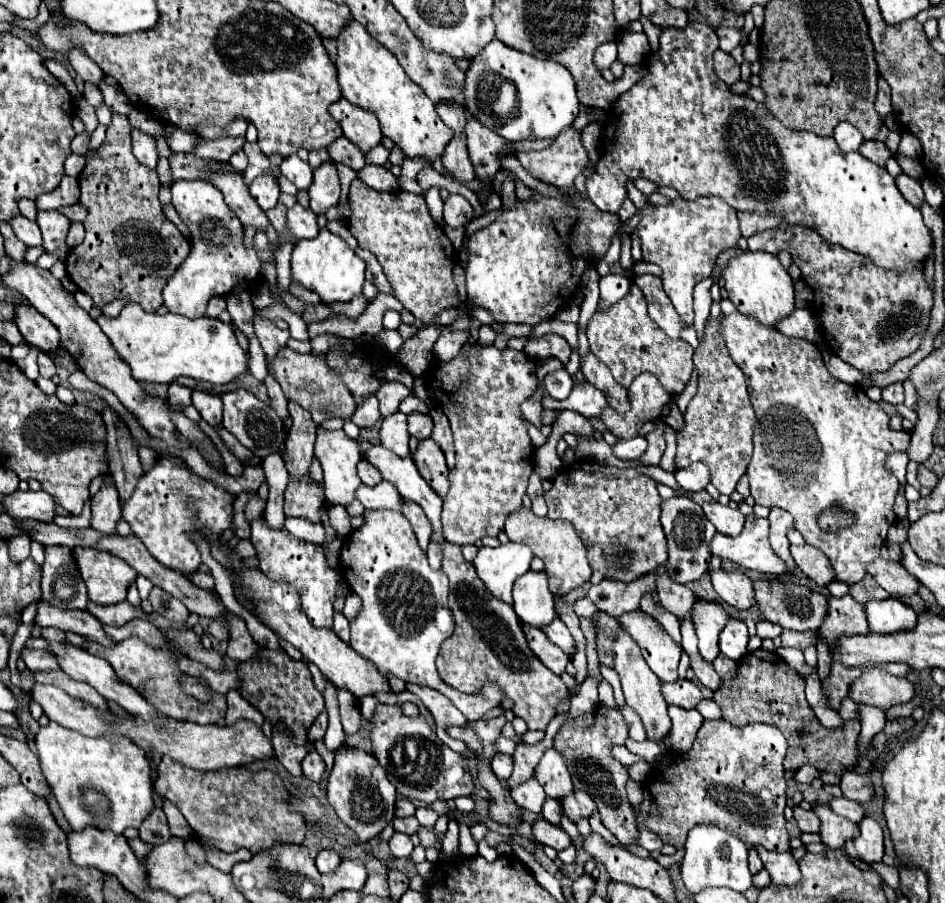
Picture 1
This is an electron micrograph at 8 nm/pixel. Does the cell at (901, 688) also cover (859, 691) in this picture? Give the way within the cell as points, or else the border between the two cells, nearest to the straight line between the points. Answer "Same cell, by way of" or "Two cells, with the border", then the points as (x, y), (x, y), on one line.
Same cell, by way of (880, 687)

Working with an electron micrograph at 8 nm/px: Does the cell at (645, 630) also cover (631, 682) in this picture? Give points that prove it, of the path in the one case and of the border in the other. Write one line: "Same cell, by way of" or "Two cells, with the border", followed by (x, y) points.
Two cells, with the border (619, 623), (625, 625), (628, 632), (635, 637), (635, 641), (640, 645), (642, 654), (645, 656), (646, 664), (663, 683)

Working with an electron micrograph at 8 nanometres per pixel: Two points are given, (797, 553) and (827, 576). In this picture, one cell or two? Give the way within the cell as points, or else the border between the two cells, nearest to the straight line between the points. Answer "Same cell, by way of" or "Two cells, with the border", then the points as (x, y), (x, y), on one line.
Same cell, by way of (813, 564)

